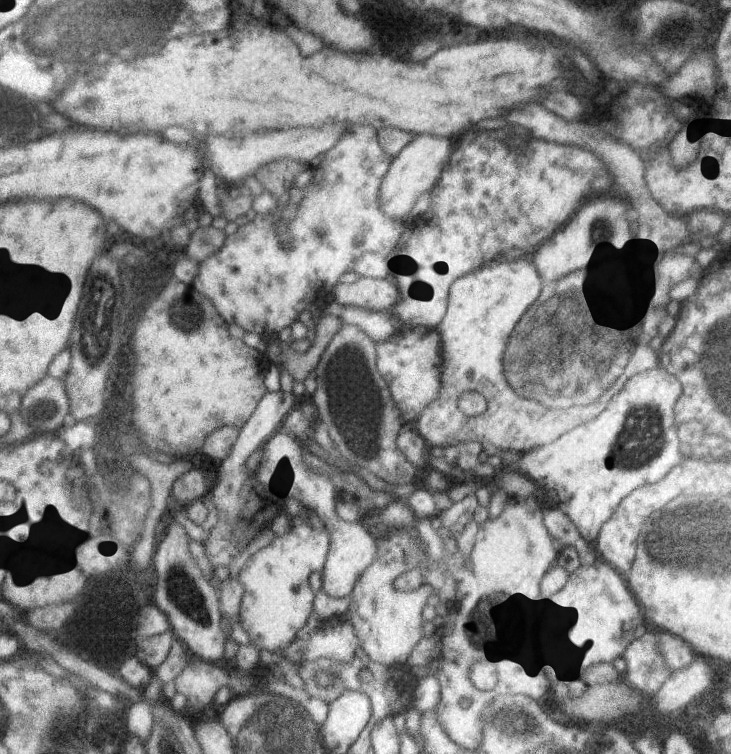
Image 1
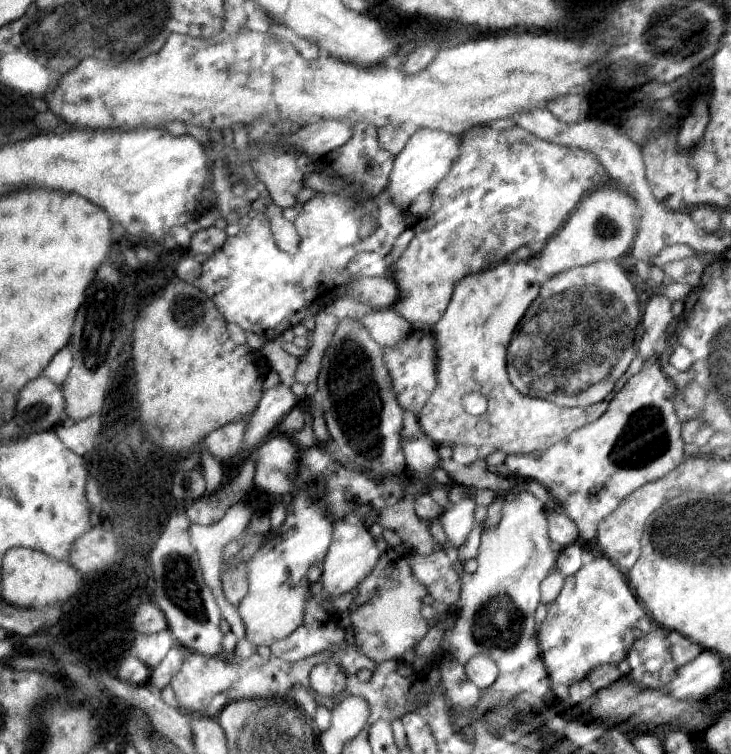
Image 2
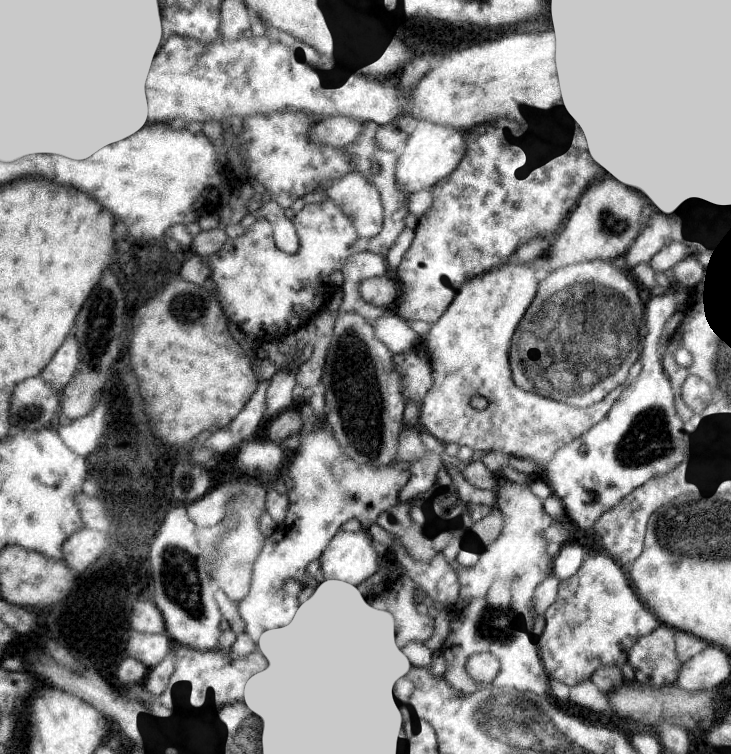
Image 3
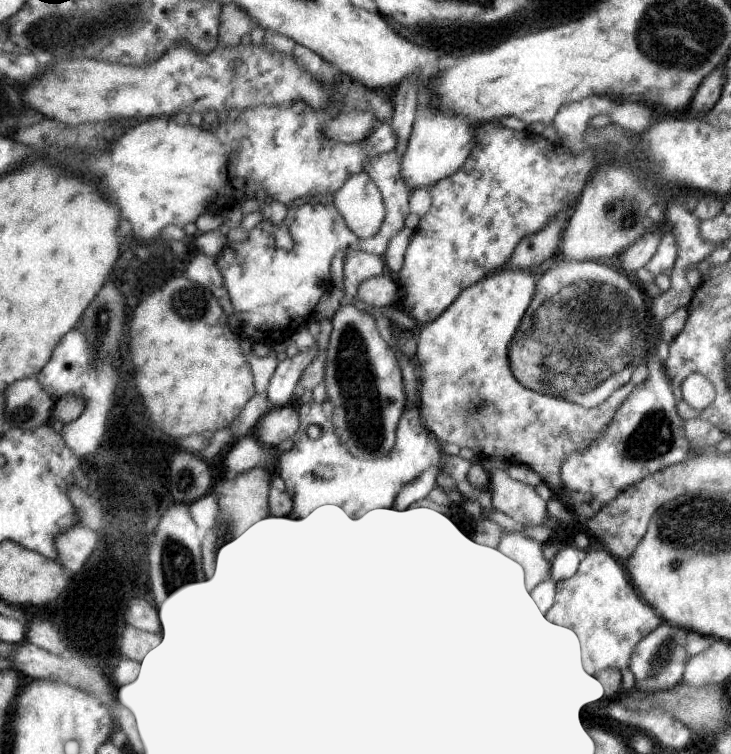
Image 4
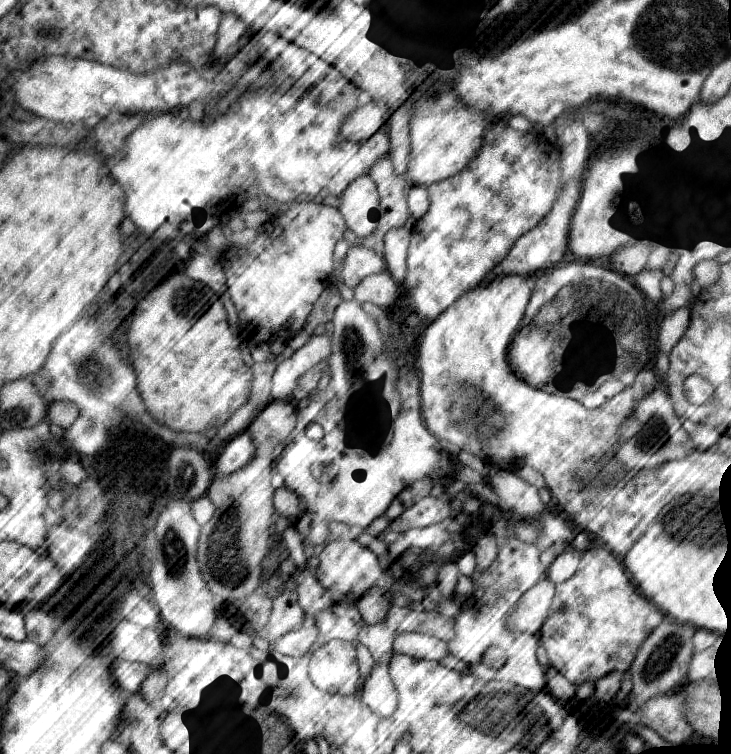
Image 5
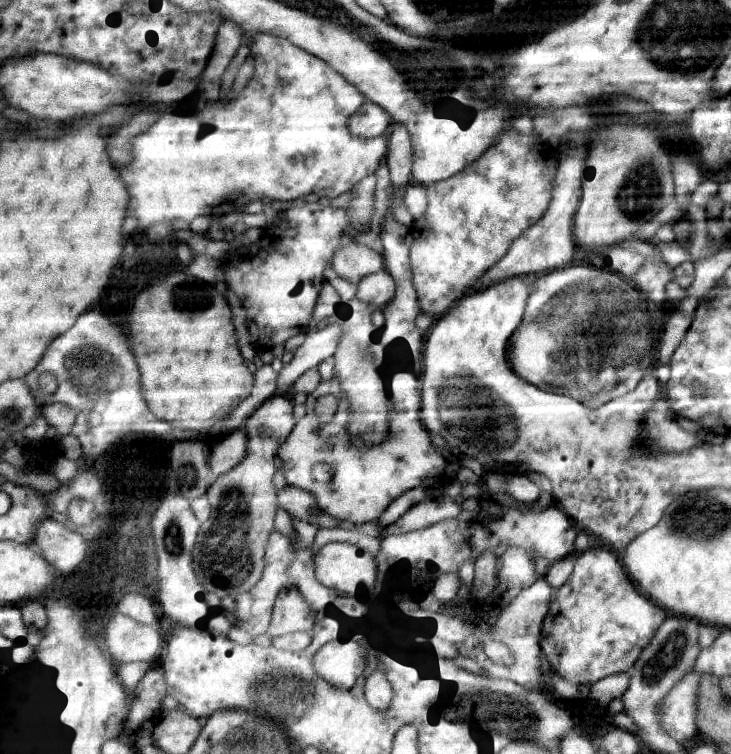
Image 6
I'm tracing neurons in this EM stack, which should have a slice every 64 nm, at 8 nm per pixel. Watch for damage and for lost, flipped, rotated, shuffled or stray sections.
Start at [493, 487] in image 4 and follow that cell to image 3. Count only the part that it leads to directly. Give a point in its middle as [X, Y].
[494, 613]

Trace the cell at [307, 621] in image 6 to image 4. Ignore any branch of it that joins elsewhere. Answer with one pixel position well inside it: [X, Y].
[328, 486]

